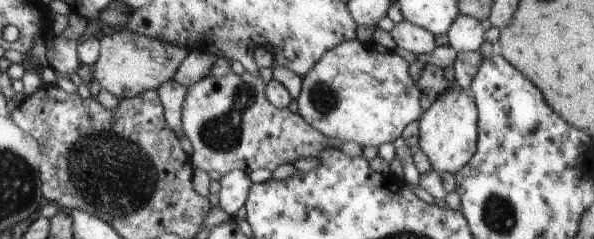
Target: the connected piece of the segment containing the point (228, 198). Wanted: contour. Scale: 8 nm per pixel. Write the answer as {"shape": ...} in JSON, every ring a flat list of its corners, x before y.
{"shape":[[234,170,222,175,219,182,219,206,234,218,239,208,246,203,253,182,242,170]]}

